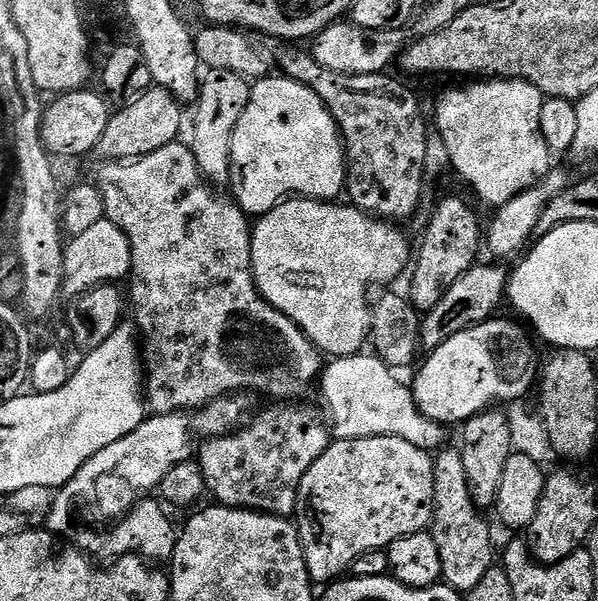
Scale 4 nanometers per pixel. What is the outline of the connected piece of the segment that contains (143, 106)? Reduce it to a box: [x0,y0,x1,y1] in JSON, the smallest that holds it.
[94,87,186,162]

